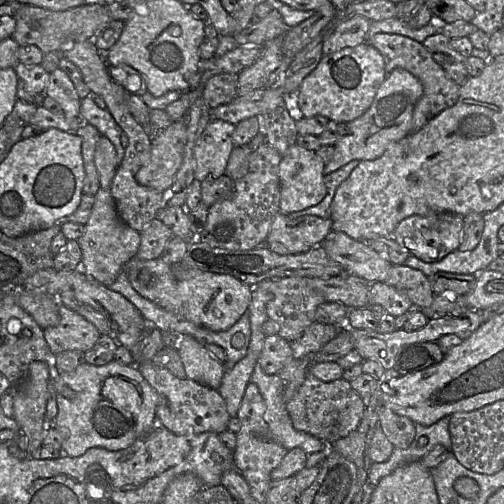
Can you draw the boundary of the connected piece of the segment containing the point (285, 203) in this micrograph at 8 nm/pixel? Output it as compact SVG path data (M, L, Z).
M297 143L290 146L279 163L280 209L288 215L319 204L326 195L325 164L316 151L307 150Z

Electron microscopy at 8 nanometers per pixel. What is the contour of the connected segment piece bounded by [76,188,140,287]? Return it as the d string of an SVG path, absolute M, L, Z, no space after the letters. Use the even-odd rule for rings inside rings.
M100 188L95 195L95 202L84 234L78 240L82 251L82 261L78 269L89 278L109 287L114 283L124 265L137 255L140 246L140 233L119 217L110 189Z

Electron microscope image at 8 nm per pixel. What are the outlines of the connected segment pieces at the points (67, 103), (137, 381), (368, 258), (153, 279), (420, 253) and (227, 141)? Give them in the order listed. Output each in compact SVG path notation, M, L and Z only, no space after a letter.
M60 68L50 73L45 95L59 103L65 117L80 117L81 99L69 76Z
M114 360L102 366L83 363L67 373L58 374L55 369L53 379L58 407L53 425L62 433L63 453L70 457L79 457L94 447L109 451L125 449L148 431L156 420L158 395L136 365L122 365Z
M330 232L321 244L328 255L349 274L368 283L385 282L392 264L372 249L367 241L354 239L343 232Z
M161 258L137 261L129 271L129 281L139 295L165 311L180 315L197 326L219 332L228 330L248 311L252 288L239 279L205 272L188 266L165 263Z
M451 211L413 215L398 224L393 237L403 248L407 249L410 255L427 262L439 261L458 250L463 235L464 217Z
M212 119L204 128L194 147L194 177L199 182L208 177L217 178L226 173L234 149L232 123Z

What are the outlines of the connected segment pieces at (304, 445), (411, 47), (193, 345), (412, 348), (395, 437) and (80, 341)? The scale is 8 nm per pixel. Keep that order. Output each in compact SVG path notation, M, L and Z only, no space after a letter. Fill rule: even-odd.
M257 363L251 376L251 381L254 382L259 388L266 404L264 420L269 426L269 438L275 443L286 448L288 451L293 448L303 449L308 454L305 468L311 468L315 465L320 465L320 463L327 456L329 446L324 441L306 432L294 429L291 418L286 409L285 382L280 378L279 374L267 374L264 372L262 366Z
M388 33L374 34L369 43L382 54L387 74L396 68L402 68L414 75L423 86L423 94L413 111L412 131L421 129L441 111L455 105L459 98L460 85L447 77L443 68L434 60L432 53L423 43L404 35Z
M183 335L175 338L171 346L178 350L189 379L216 390L219 388L227 367L205 345L190 335Z
M438 341L412 343L398 353L394 368L400 375L406 375L440 363L445 355Z
M385 406L378 407L379 424L395 448L407 449L416 437L415 423Z
M59 302L58 325L43 329L45 340L53 356L68 350L87 352L101 337L98 329L76 311Z

